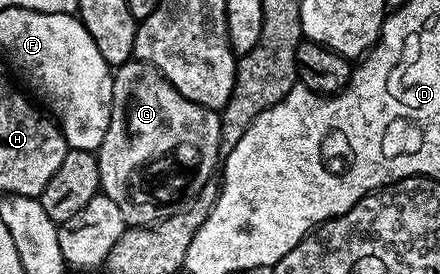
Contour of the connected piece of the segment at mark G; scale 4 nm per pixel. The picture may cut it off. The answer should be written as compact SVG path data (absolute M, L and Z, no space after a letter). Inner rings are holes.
M129 61L115 68L112 76L112 112L110 113L110 125L106 129L106 137L100 146L98 158L100 161L100 191L102 194L110 197L110 201L114 201L114 205L118 205L118 209L122 209L122 217L128 227L150 227L153 223L159 223L160 220L170 217L174 213L178 213L183 207L189 207L198 197L198 193L202 193L205 185L213 182L215 175L212 174L215 171L217 174L218 164L222 159L220 149L220 116L217 112L206 109L202 105L198 105L194 101L182 97L182 93L178 93L178 89L174 89L174 85L170 85L170 81L166 81L166 77L158 68L149 63ZM160 170L184 170L184 175L148 175L151 171Z

